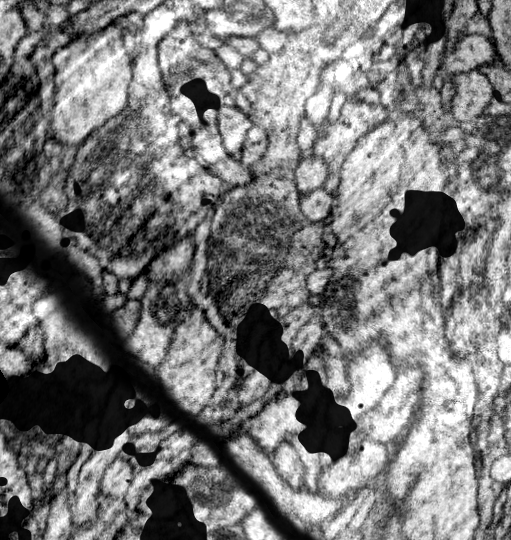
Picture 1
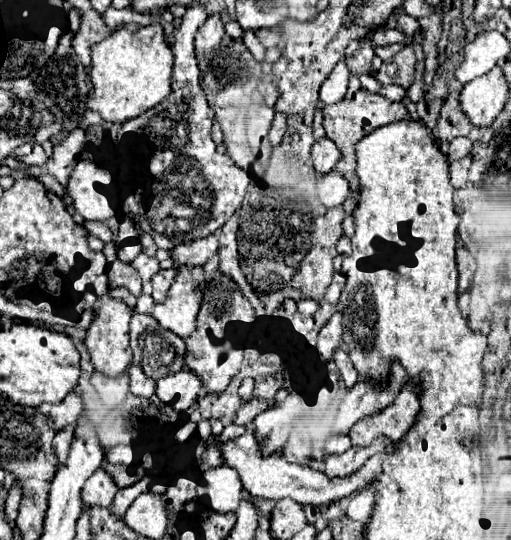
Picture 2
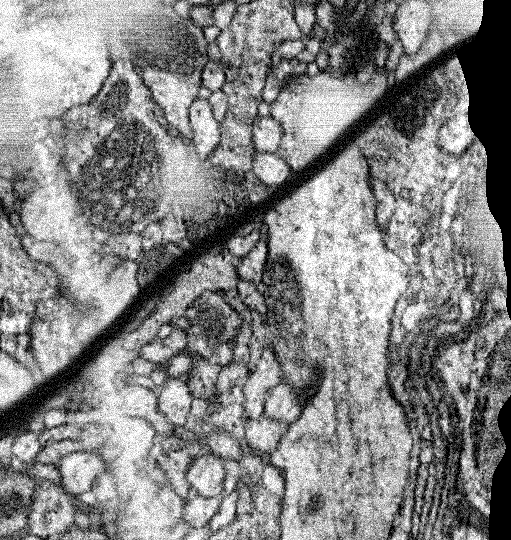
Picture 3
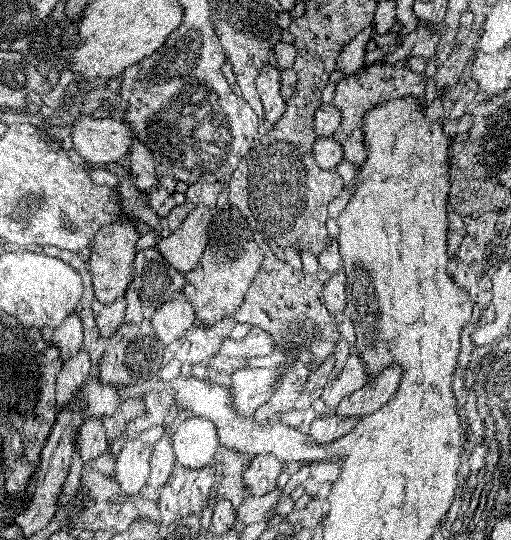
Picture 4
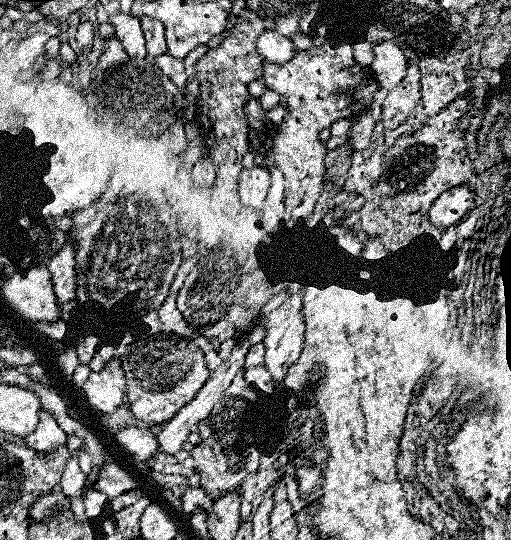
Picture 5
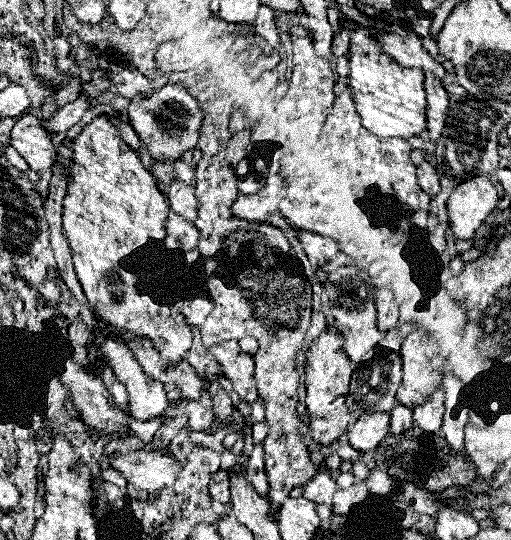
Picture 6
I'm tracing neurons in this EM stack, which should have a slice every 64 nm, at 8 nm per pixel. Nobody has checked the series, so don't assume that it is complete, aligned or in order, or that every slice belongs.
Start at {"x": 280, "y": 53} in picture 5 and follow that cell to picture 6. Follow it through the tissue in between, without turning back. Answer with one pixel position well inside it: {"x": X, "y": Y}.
{"x": 166, "y": 124}

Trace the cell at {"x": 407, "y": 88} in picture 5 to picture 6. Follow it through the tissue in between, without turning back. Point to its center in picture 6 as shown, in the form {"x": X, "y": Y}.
{"x": 29, "y": 139}

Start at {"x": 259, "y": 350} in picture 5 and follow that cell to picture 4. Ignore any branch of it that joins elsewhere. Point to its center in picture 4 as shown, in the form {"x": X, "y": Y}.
{"x": 332, "y": 258}

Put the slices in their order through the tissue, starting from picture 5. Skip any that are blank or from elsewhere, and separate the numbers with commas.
5, 3, 4, 2, 1, 6

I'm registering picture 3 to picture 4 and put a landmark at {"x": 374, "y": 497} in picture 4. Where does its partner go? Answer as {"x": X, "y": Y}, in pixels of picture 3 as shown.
{"x": 331, "y": 499}

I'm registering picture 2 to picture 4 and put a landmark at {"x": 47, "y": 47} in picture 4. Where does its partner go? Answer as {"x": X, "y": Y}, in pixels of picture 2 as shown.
{"x": 57, "y": 81}

